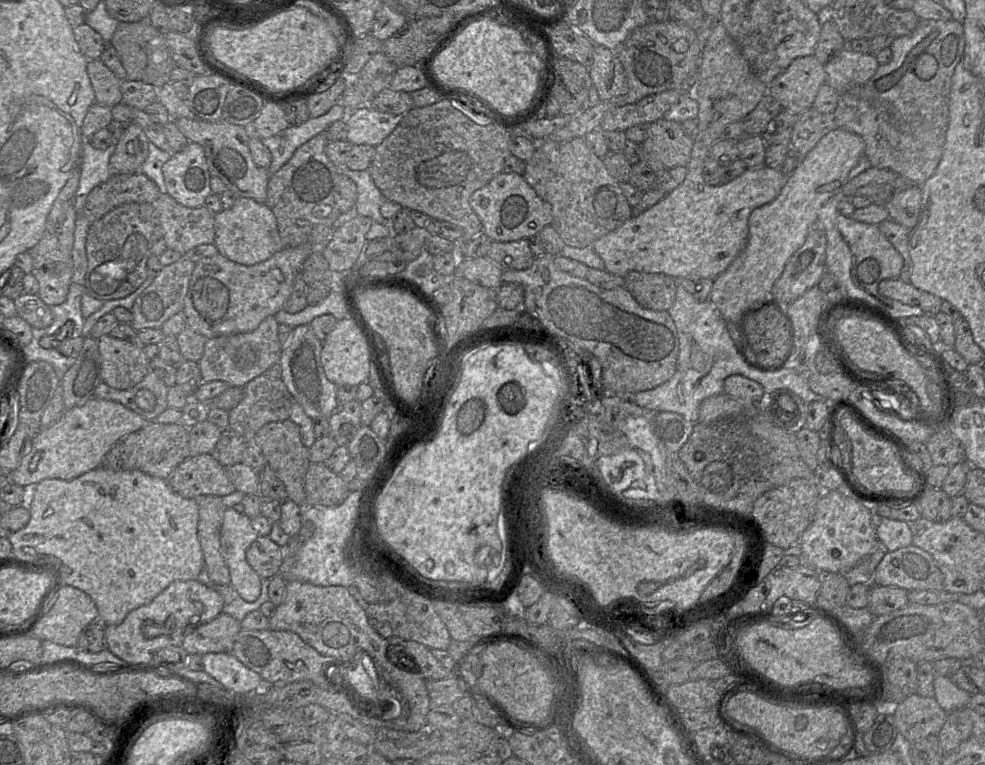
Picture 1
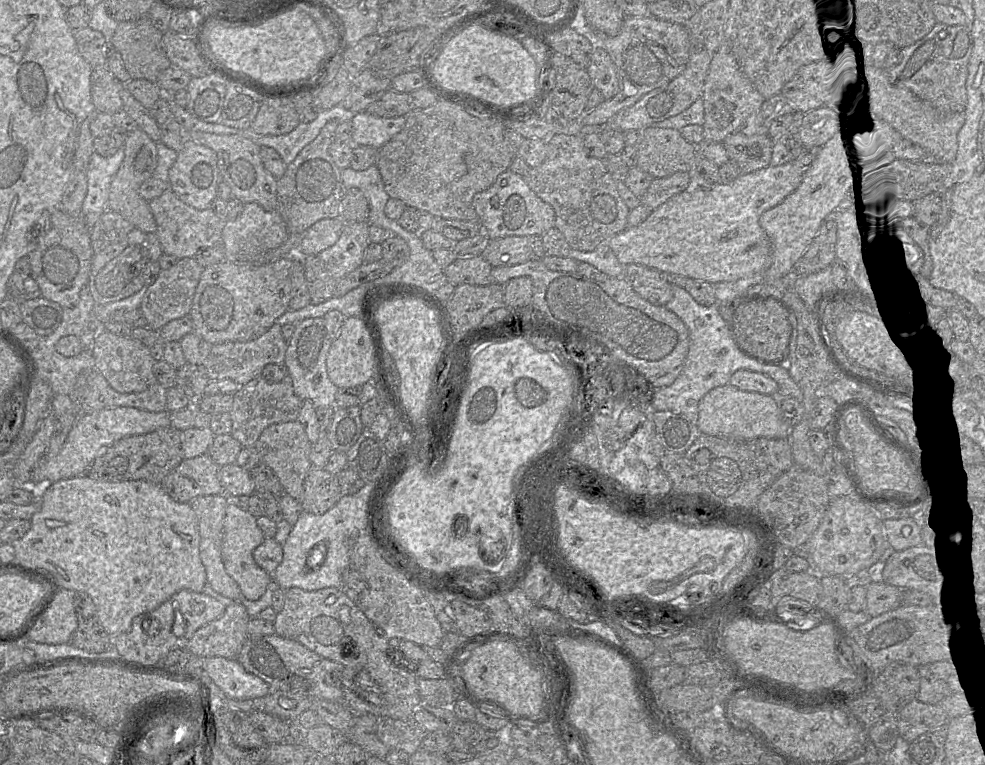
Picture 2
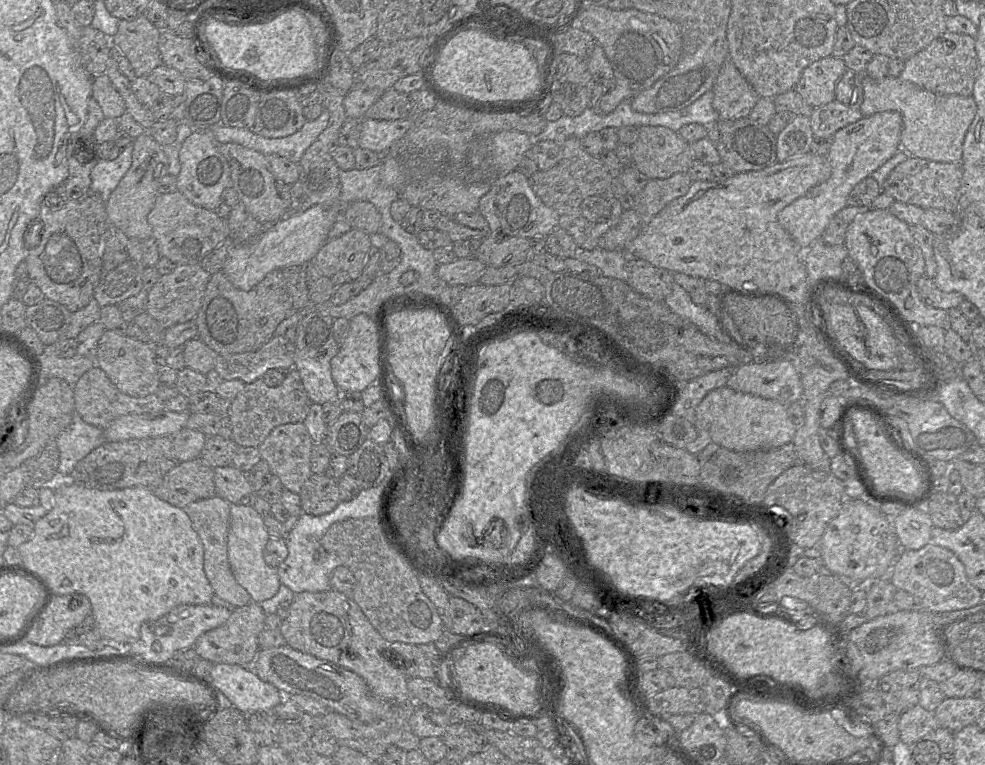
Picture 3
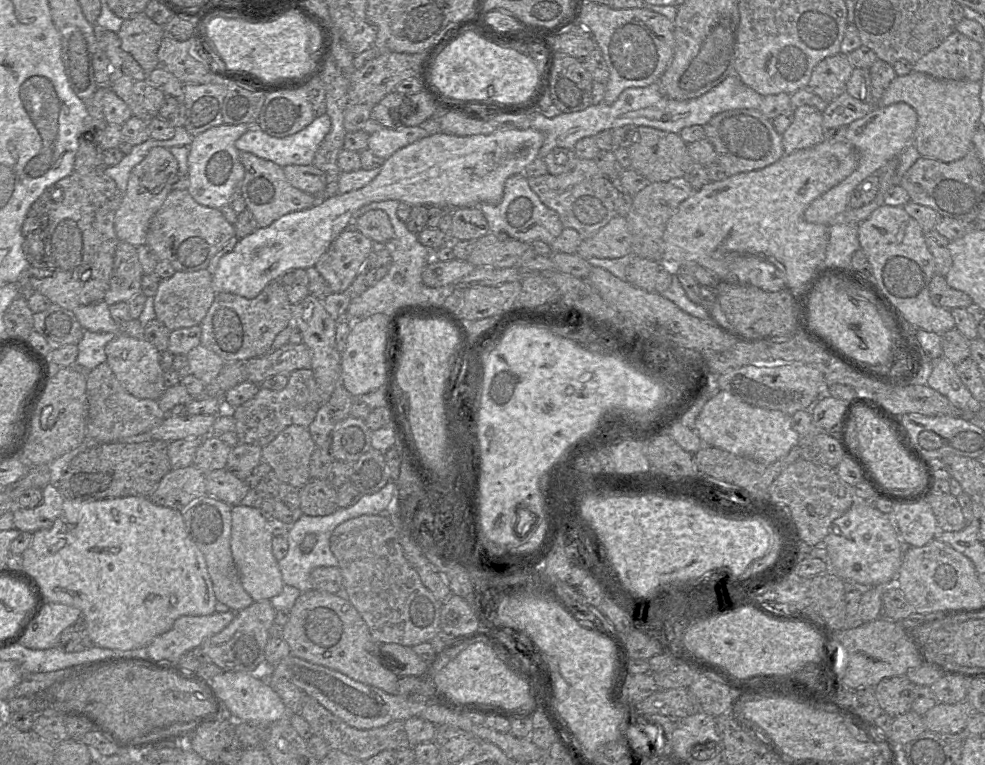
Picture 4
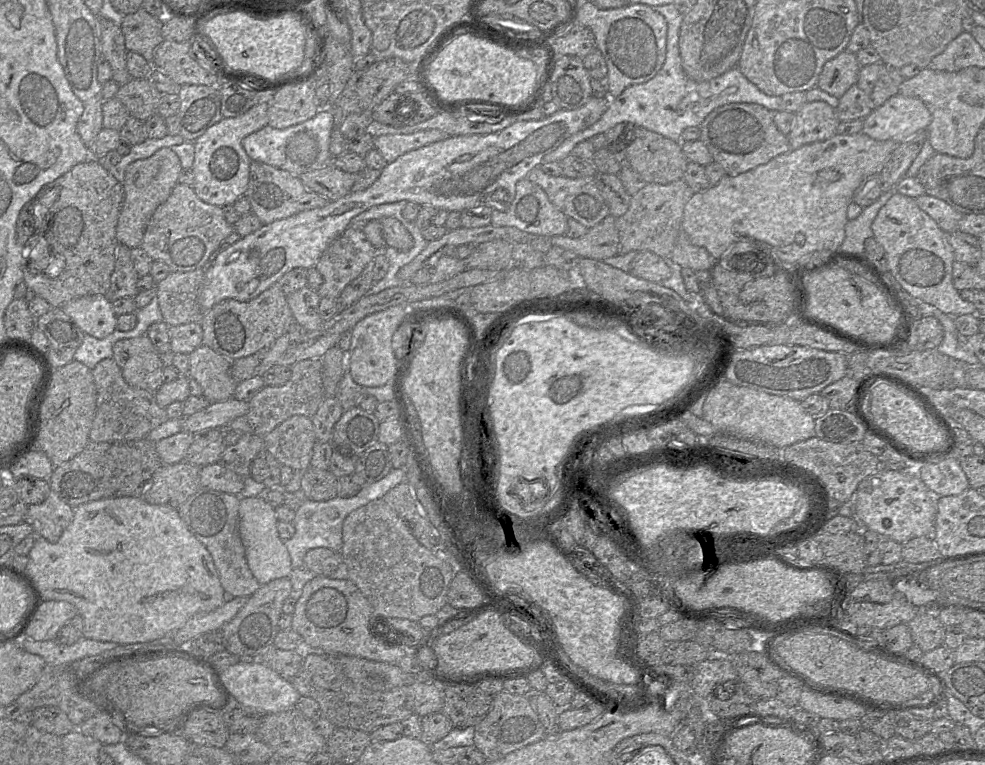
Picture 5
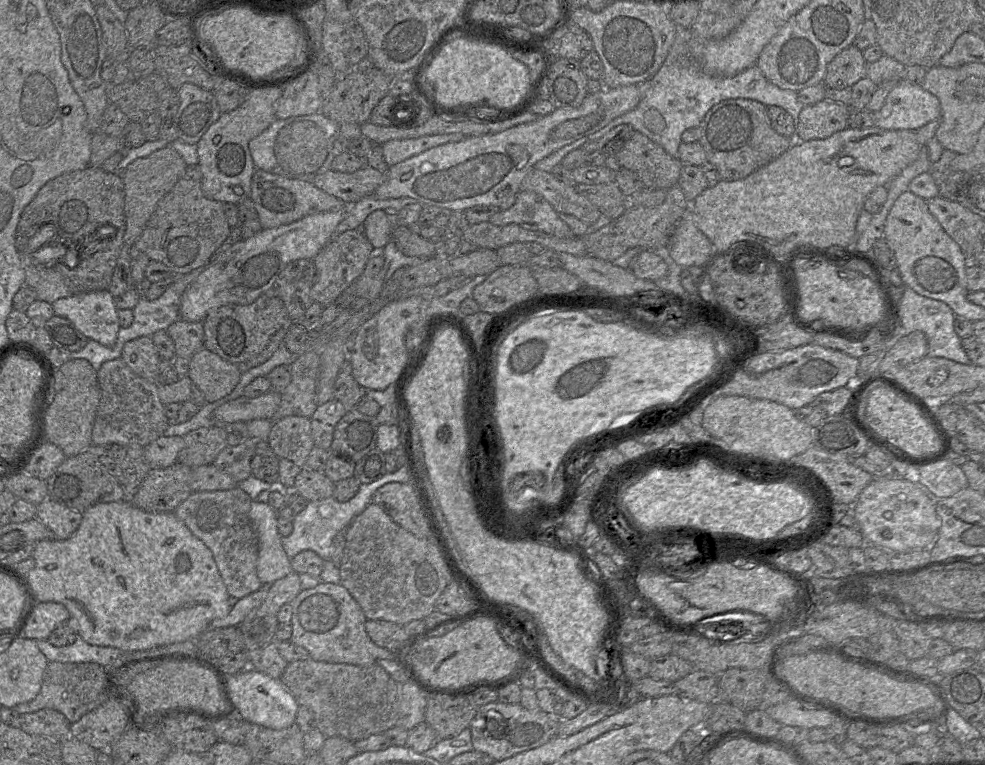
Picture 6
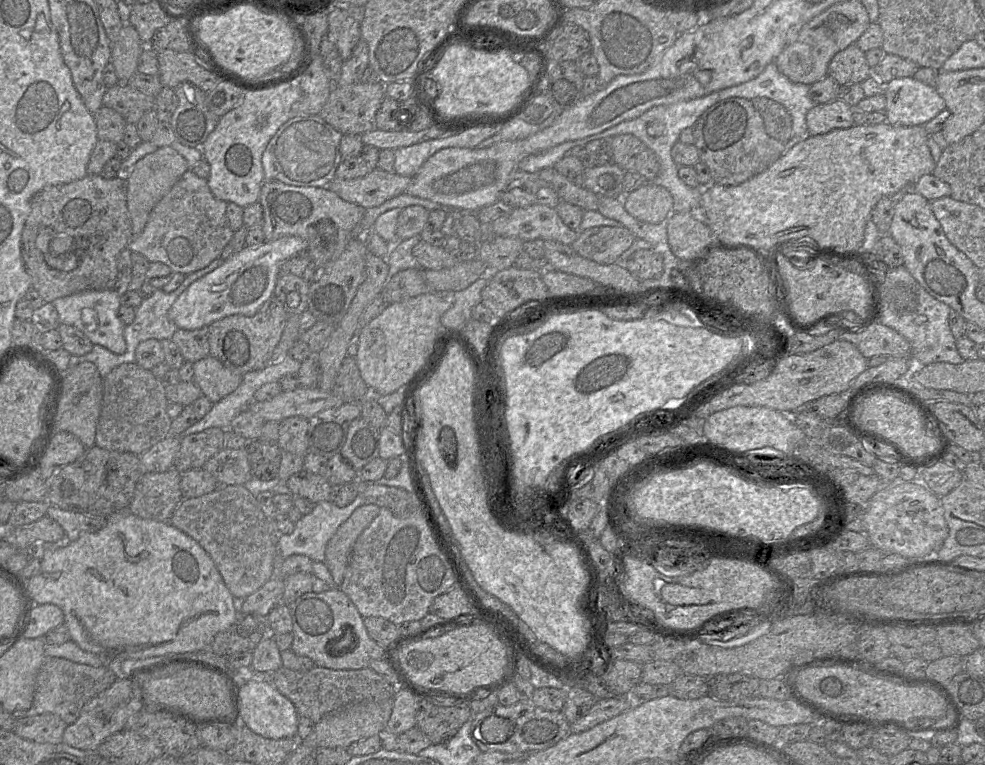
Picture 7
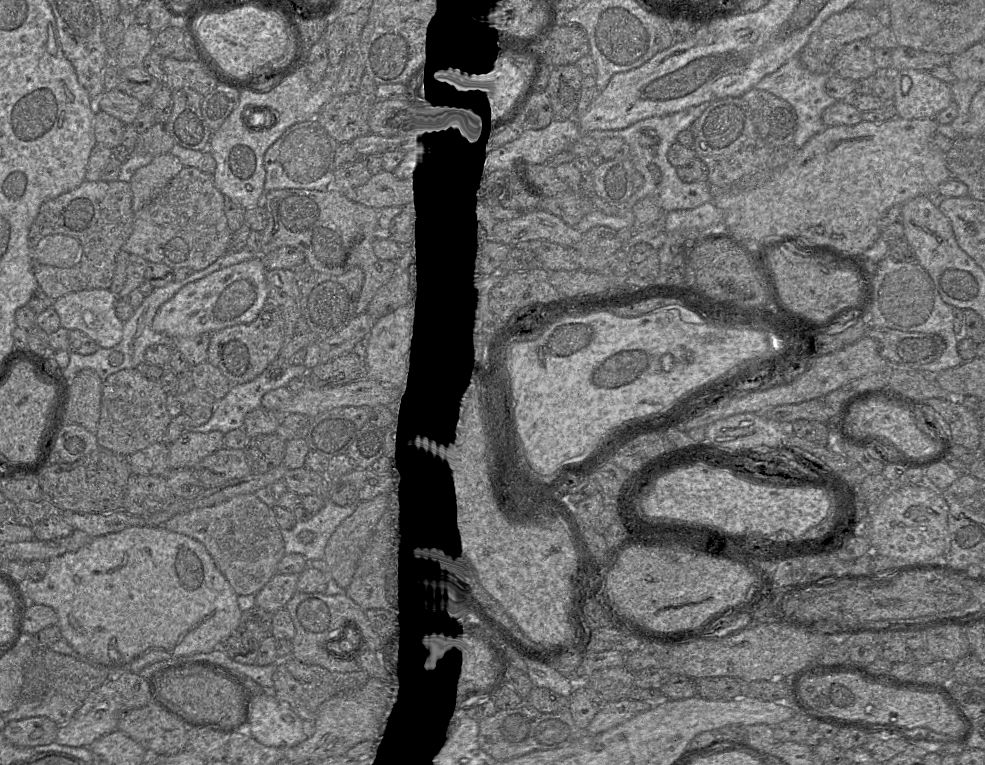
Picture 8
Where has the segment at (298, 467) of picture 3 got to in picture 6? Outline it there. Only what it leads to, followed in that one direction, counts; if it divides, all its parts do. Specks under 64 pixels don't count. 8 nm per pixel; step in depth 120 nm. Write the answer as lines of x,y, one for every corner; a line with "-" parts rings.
287,416
273,421
267,443
280,459
287,459
299,467
305,467
315,446
310,418

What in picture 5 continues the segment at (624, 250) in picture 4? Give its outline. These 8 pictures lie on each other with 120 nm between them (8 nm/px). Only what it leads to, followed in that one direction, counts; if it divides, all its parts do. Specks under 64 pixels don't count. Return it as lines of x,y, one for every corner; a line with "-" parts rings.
609,214
579,238
560,235
553,236
550,240
553,246
570,250
580,258
603,260
618,254
619,235
615,221
616,218

